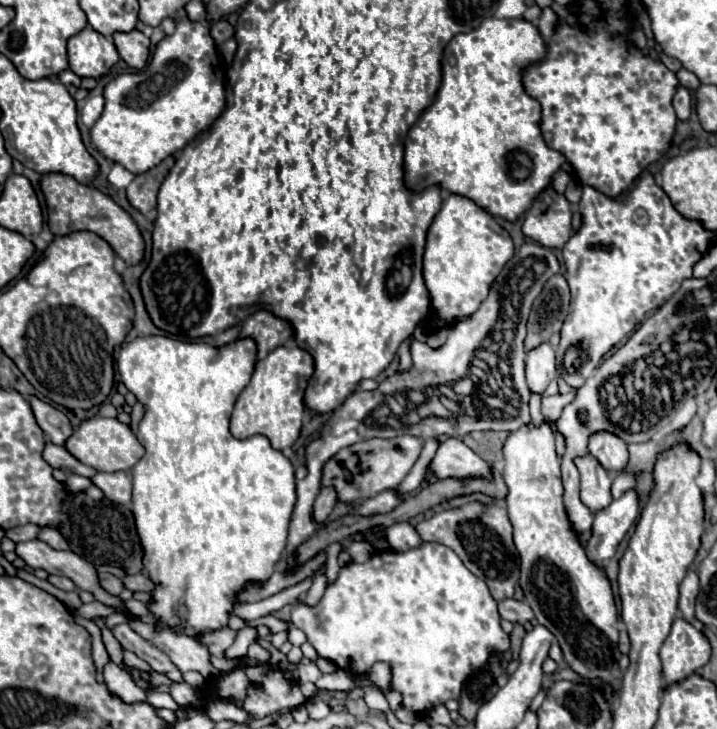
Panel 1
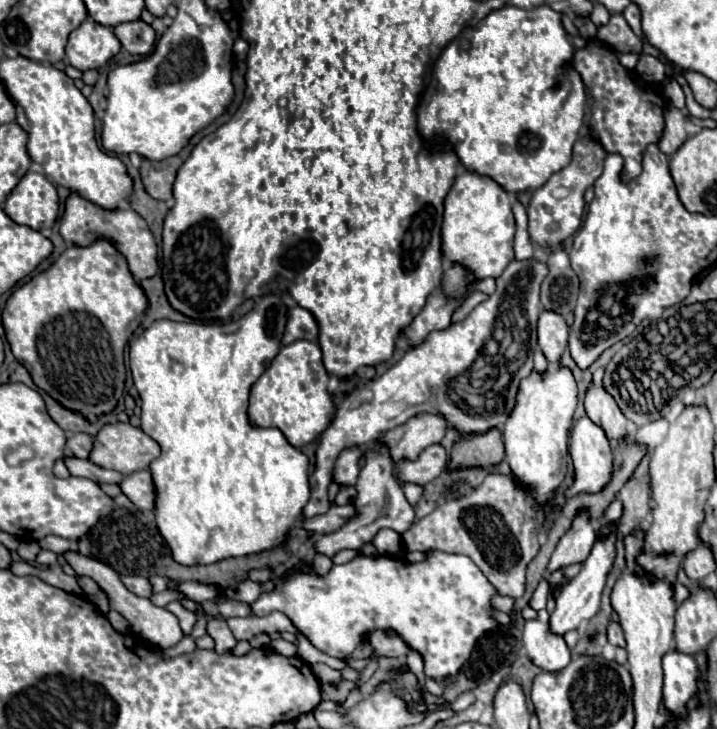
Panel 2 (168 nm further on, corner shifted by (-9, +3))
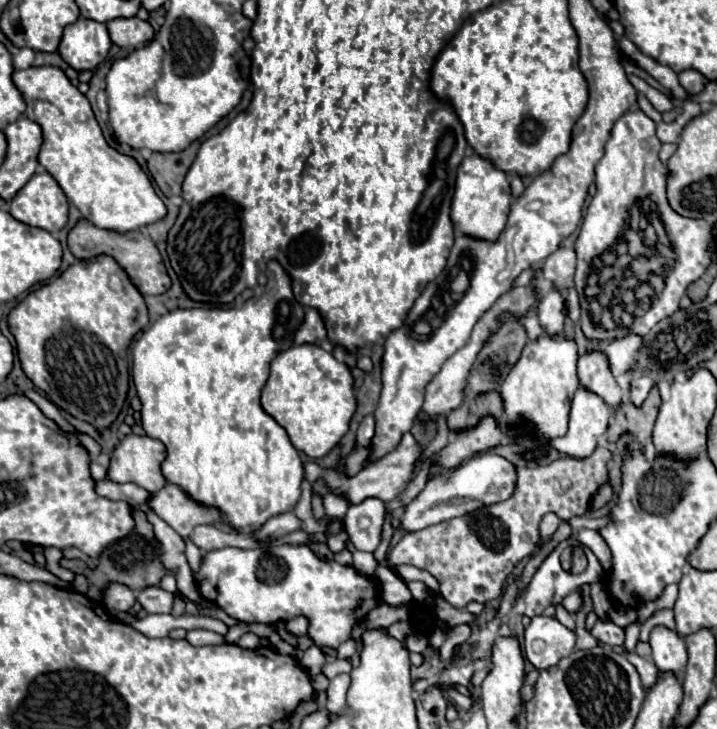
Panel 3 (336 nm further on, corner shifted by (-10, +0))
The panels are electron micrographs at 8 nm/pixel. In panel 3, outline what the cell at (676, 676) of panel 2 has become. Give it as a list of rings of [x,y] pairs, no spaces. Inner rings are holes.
[[[654,628],[650,634],[652,658],[660,672],[676,672],[676,676],[684,674],[684,664],[688,664],[686,642],[668,628]]]

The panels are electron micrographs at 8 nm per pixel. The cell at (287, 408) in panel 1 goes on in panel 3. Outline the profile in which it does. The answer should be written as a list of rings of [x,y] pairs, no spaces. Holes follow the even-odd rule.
[[[300,344],[280,352],[270,364],[270,378],[262,390],[262,408],[288,432],[296,450],[304,452],[310,458],[326,456],[340,438],[348,432],[350,418],[356,410],[356,400],[352,396],[352,376],[346,364],[340,364],[330,352],[322,350],[316,344]]]

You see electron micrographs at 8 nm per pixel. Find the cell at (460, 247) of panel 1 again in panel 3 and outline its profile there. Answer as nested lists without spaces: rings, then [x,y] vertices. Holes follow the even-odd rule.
[[[470,154],[458,168],[454,198],[450,206],[450,218],[458,232],[468,232],[474,240],[496,240],[508,220],[508,208],[512,204],[510,184],[504,172],[496,170],[488,160],[478,154]]]

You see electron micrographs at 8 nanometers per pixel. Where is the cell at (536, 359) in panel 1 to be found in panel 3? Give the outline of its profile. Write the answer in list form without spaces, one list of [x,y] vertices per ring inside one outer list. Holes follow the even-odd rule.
[[[550,290],[538,304],[538,318],[540,326],[544,332],[550,336],[560,336],[564,332],[564,318],[566,318],[566,308],[564,308],[564,298],[558,290]]]

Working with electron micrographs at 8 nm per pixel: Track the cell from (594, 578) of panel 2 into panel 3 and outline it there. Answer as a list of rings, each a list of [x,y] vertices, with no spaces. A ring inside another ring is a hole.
[[[578,588],[576,592],[570,592],[564,600],[562,600],[562,606],[570,612],[570,614],[576,614],[580,608],[582,608],[582,590]]]

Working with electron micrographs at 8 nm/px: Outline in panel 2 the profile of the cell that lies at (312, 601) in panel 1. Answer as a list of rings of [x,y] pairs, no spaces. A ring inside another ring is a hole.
[[[315,553],[313,555],[313,569],[319,573],[319,575],[325,575],[327,573],[327,569],[331,569],[331,559],[327,557],[327,555],[323,555],[323,553]]]

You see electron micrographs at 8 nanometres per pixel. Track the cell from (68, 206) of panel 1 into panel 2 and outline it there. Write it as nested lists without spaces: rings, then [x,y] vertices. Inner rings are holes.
[[[71,193],[71,197],[65,203],[65,215],[61,219],[61,237],[77,247],[87,247],[95,243],[97,239],[107,239],[115,243],[119,253],[127,259],[129,271],[137,281],[151,279],[157,273],[157,245],[153,239],[153,233],[149,231],[145,219],[137,215],[131,209],[117,209],[117,211],[105,211],[93,205],[91,201],[79,197],[77,193]]]

